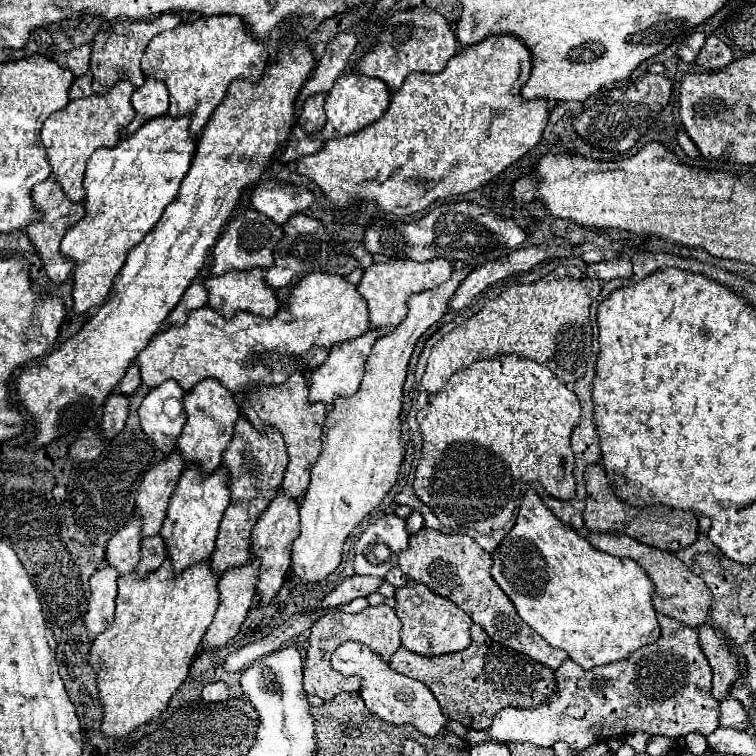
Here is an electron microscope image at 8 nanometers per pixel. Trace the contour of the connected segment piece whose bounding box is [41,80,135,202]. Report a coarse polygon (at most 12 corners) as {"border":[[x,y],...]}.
{"border":[[135,86],[71,100],[41,128],[53,178],[85,198],[89,156],[135,118]]}

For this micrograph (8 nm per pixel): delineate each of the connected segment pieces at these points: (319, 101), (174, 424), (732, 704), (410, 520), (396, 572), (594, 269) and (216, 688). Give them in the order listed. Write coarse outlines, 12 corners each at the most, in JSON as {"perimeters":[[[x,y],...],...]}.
{"perimeters":[[[325,94],[305,100],[299,126],[315,134],[325,126]],[[155,386],[139,408],[143,432],[165,454],[187,422],[183,388]],[[735,698],[721,702],[721,726],[745,730],[745,708]],[[415,510],[407,516],[407,532],[415,534],[423,528],[423,516]],[[391,568],[387,578],[389,584],[395,588],[407,582],[407,576],[401,572],[401,568]],[[631,260],[589,264],[587,276],[609,282],[633,276]],[[223,682],[207,684],[205,702],[225,702],[229,698]]]}

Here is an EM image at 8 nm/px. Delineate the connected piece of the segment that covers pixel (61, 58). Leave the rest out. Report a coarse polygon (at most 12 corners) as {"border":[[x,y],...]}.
{"border":[[91,44],[55,56],[75,76],[89,72]]}

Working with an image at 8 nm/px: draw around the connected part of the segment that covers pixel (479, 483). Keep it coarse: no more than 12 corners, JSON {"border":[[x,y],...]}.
{"border":[[519,358],[455,372],[417,414],[413,490],[503,528],[525,482],[575,496],[581,406]]}

